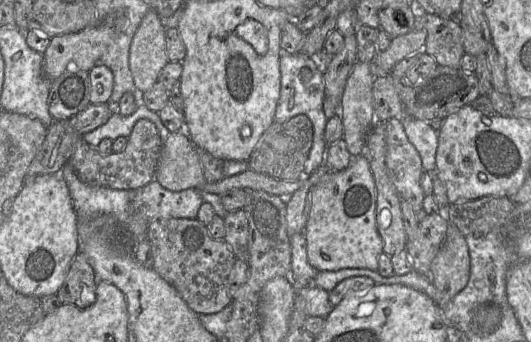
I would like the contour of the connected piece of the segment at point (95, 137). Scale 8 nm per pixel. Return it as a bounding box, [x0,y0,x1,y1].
[82,103,170,147]

